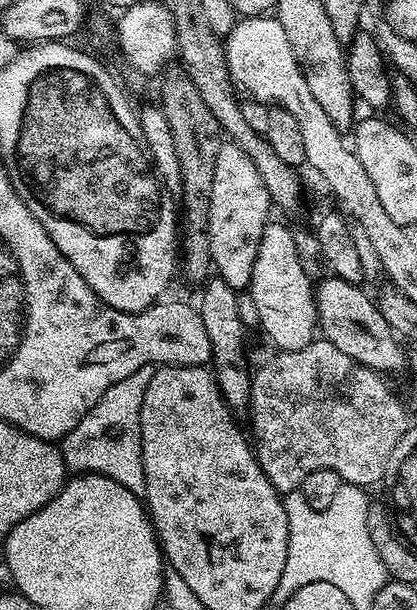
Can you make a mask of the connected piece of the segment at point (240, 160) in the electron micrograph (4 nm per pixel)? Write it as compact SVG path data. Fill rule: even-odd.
M224 141L217 152L217 168L213 168L213 200L209 200L209 252L214 273L236 292L246 291L253 280L253 260L257 260L257 244L272 217L273 203L257 164L245 156L238 144Z

